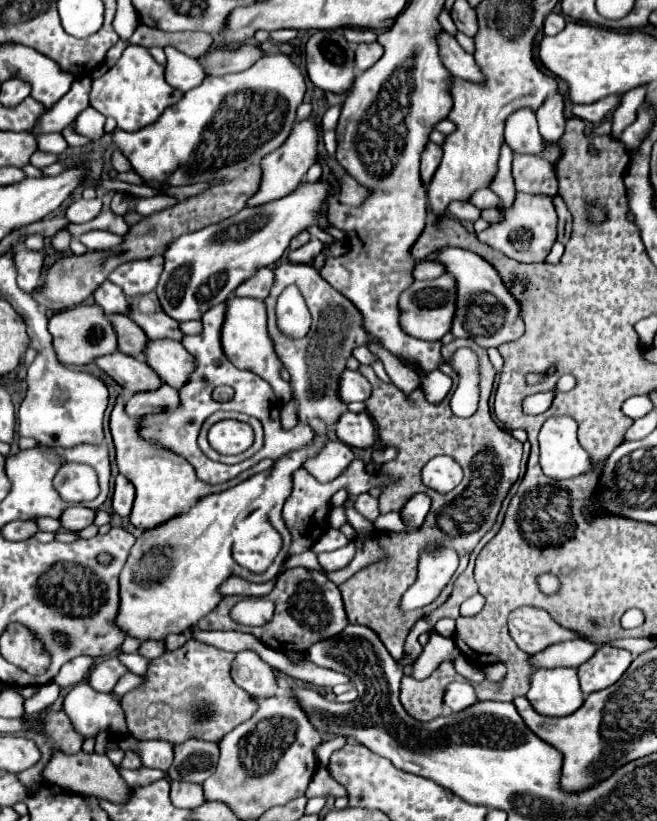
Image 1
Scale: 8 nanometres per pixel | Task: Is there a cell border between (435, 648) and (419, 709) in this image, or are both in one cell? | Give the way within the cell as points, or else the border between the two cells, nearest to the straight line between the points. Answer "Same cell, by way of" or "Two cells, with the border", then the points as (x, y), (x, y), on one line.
Two cells, with the border (410, 677), (411, 679), (415, 679), (418, 681), (426, 680), (439, 667), (439, 665), (442, 662), (453, 661)

